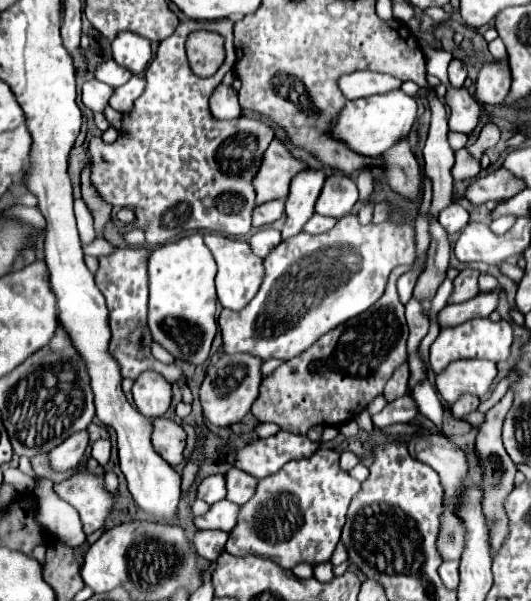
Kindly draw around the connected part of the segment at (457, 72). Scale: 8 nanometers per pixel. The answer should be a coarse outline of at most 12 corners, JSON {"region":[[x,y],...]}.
{"region":[[459,59],[449,65],[449,83],[463,87],[467,69]]}

